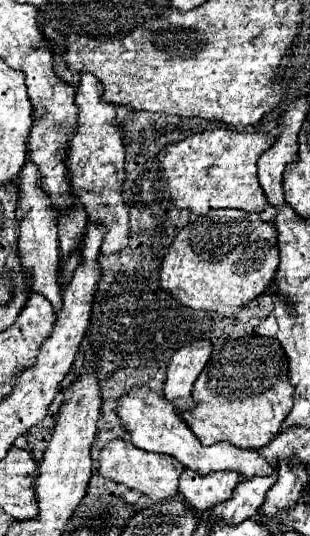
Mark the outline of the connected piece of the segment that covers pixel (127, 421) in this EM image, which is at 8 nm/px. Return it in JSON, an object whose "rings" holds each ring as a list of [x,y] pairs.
{"rings":[[[131,388],[125,396],[119,398],[119,410],[117,416],[127,428],[127,434],[131,436],[131,442],[147,452],[161,452],[177,458],[185,468],[199,472],[201,476],[209,472],[221,472],[221,470],[233,470],[241,478],[255,478],[255,476],[271,476],[273,464],[267,462],[257,450],[239,450],[227,442],[219,442],[215,446],[203,446],[199,438],[187,428],[187,424],[179,418],[179,412],[175,406],[155,394],[153,390]]]}

